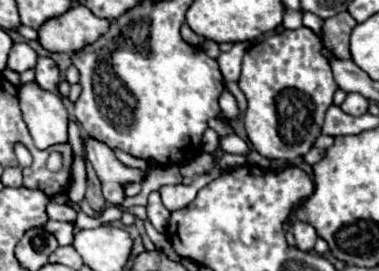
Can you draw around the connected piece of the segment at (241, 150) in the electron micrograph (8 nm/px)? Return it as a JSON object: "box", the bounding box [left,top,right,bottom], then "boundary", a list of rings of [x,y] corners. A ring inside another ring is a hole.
{"box":[220,134,248,156],"boundary":[[[226,134],[226,136],[220,136],[220,150],[230,152],[230,154],[246,156],[248,154],[248,144],[236,134]]]}

